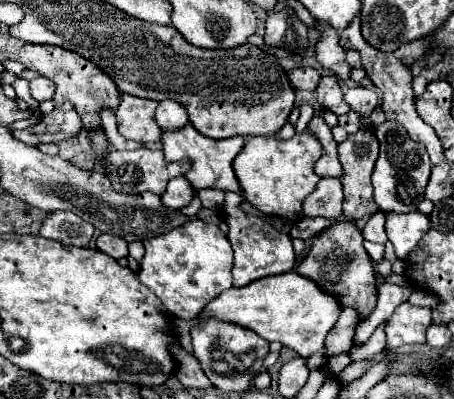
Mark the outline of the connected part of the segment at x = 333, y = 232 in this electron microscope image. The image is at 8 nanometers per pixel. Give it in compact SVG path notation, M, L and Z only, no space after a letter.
M336 221L328 229L314 235L310 251L300 261L296 271L300 275L306 275L312 281L316 281L324 291L330 291L332 295L338 295L340 301L346 307L358 309L360 317L364 319L364 315L372 313L378 293L376 293L374 261L368 257L362 243L364 243L364 237L352 221Z

